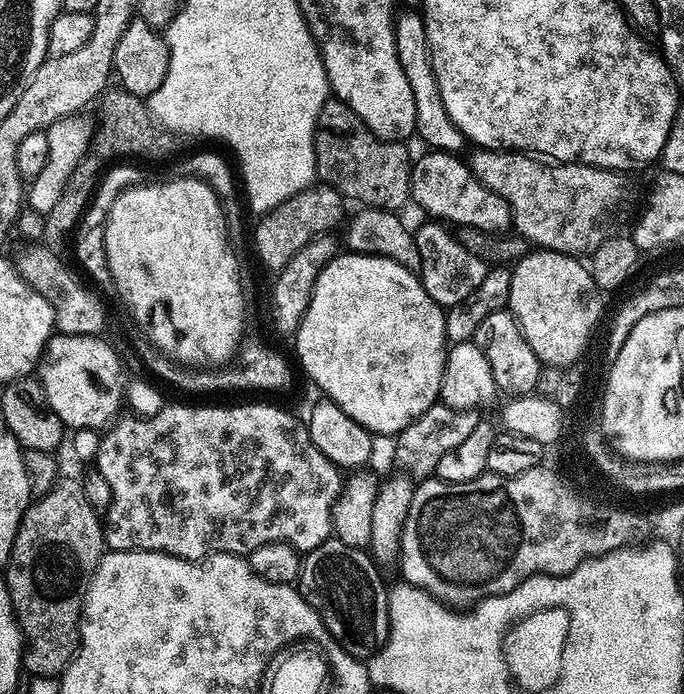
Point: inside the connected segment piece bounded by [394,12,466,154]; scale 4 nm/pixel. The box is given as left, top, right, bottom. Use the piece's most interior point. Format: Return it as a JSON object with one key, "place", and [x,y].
{"place":[435,127]}

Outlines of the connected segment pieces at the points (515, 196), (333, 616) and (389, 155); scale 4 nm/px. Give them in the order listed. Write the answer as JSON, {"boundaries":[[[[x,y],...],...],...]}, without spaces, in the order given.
{"boundaries":[[[[479,146],[471,149],[473,152],[466,156],[466,163],[470,171],[482,181],[494,194],[501,196],[510,206],[512,211],[512,228],[515,229],[523,239],[527,240],[529,245],[535,246],[540,250],[549,252],[561,252],[567,256],[577,258],[591,253],[593,248],[597,248],[603,240],[609,240],[610,237],[617,235],[621,231],[620,223],[624,220],[624,215],[628,212],[628,184],[623,180],[619,171],[610,168],[594,168],[590,164],[581,164],[579,162],[545,162],[539,155],[529,154],[527,152],[517,152],[506,148],[482,148]]],[[[329,538],[303,557],[300,565],[298,591],[300,597],[322,618],[328,633],[338,641],[351,656],[371,658],[388,641],[388,588],[380,577],[381,569],[365,549],[346,546],[346,542]]],[[[330,98],[316,119],[314,154],[316,175],[323,183],[338,190],[345,201],[357,200],[357,205],[369,208],[400,210],[410,200],[412,170],[403,143],[379,140],[364,125],[362,118],[338,99]]]]}

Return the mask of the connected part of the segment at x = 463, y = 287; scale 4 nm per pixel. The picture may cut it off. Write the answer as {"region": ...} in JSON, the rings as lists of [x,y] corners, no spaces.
{"region":[[[428,222],[419,229],[415,229],[416,245],[420,255],[419,278],[424,283],[426,294],[434,298],[434,302],[443,306],[445,309],[462,302],[462,298],[470,298],[474,290],[486,278],[489,265],[485,264],[482,258],[470,254],[466,246],[462,246],[455,235],[447,232],[449,229],[440,222]]]}

